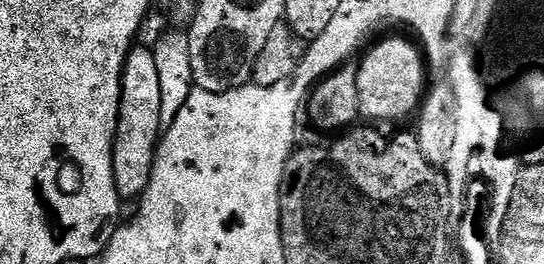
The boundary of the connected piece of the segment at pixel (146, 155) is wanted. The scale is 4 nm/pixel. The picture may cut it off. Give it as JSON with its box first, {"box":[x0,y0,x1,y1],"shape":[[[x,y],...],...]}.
{"box":[114,47,164,198],"shape":[[[135,47],[130,50],[122,72],[122,98],[118,126],[114,136],[114,182],[119,198],[141,198],[146,192],[154,170],[154,156],[164,132],[160,123],[160,74],[156,72],[153,48]]]}

